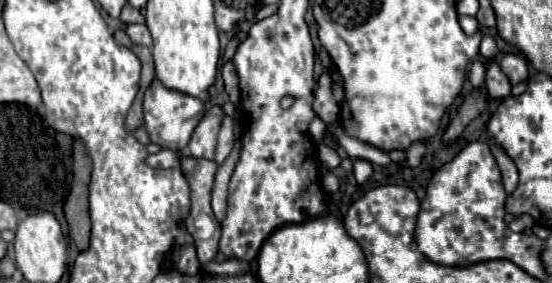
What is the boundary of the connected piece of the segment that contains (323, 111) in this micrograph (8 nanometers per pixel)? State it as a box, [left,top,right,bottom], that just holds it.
[313,70,339,124]

